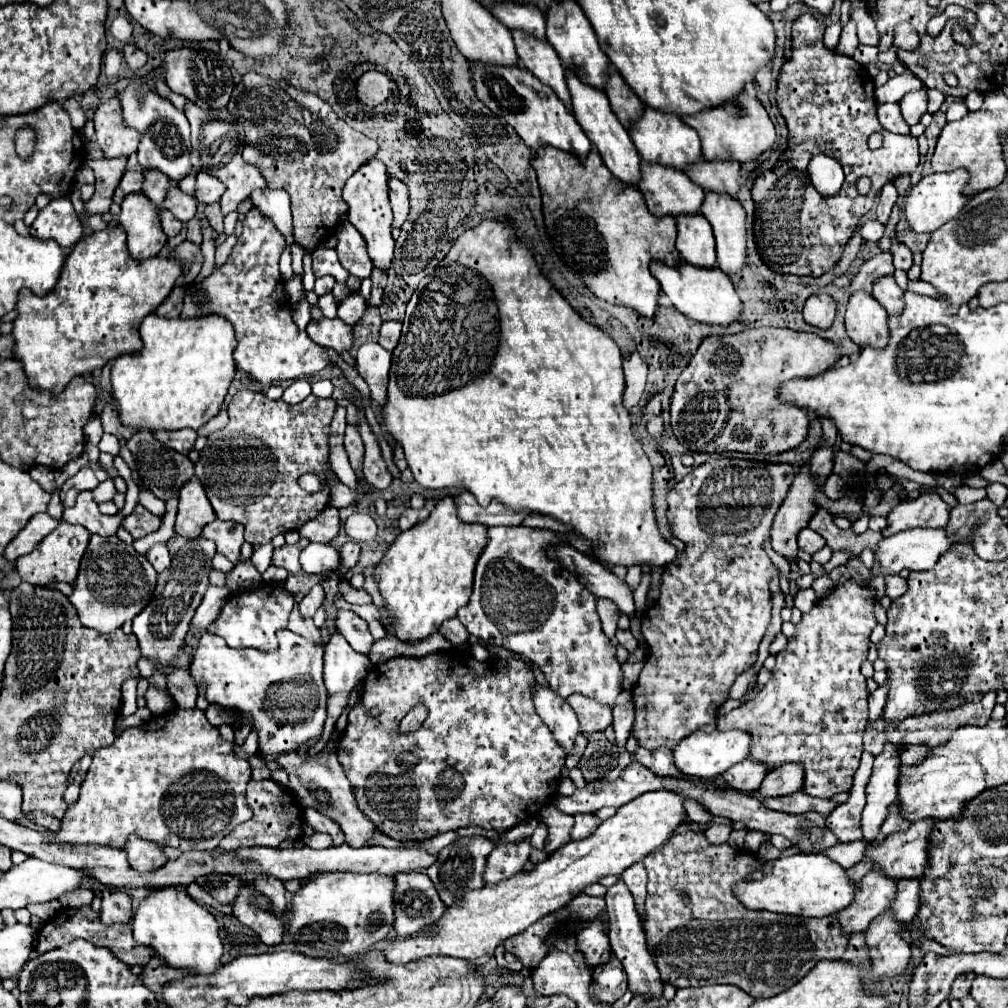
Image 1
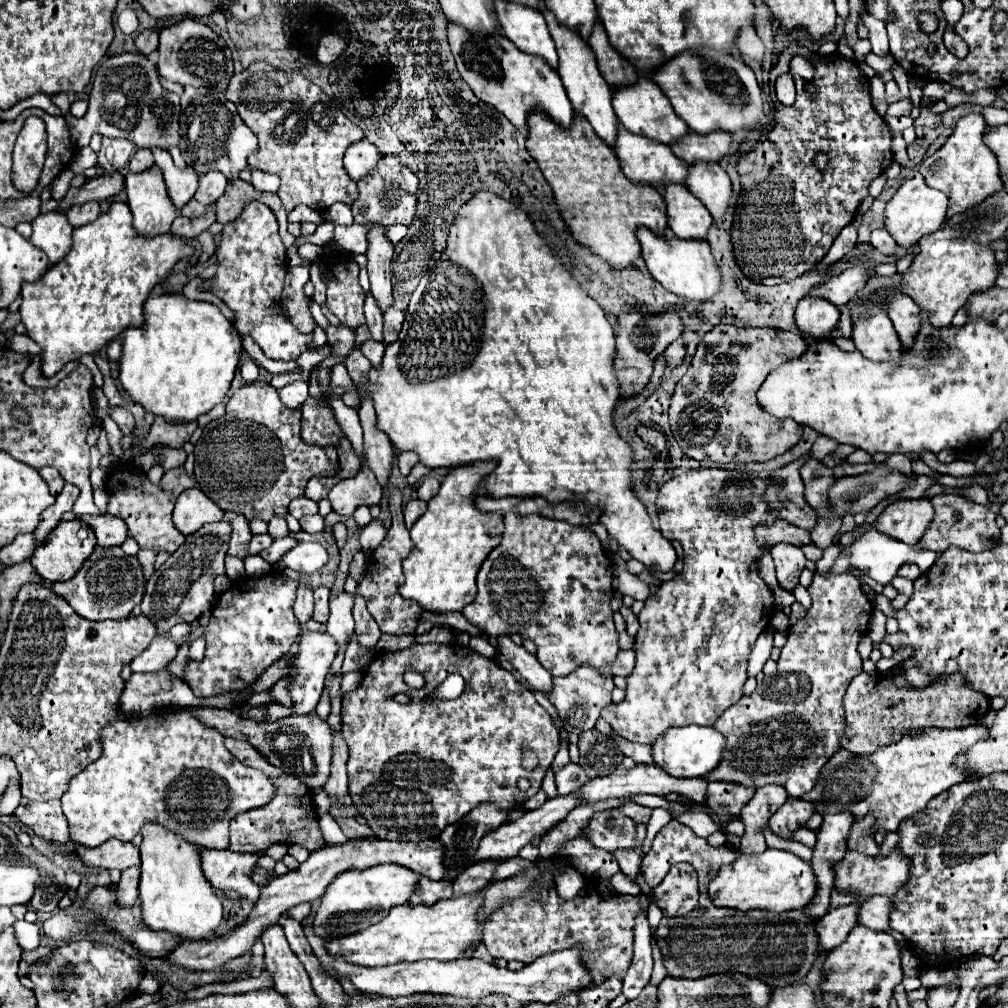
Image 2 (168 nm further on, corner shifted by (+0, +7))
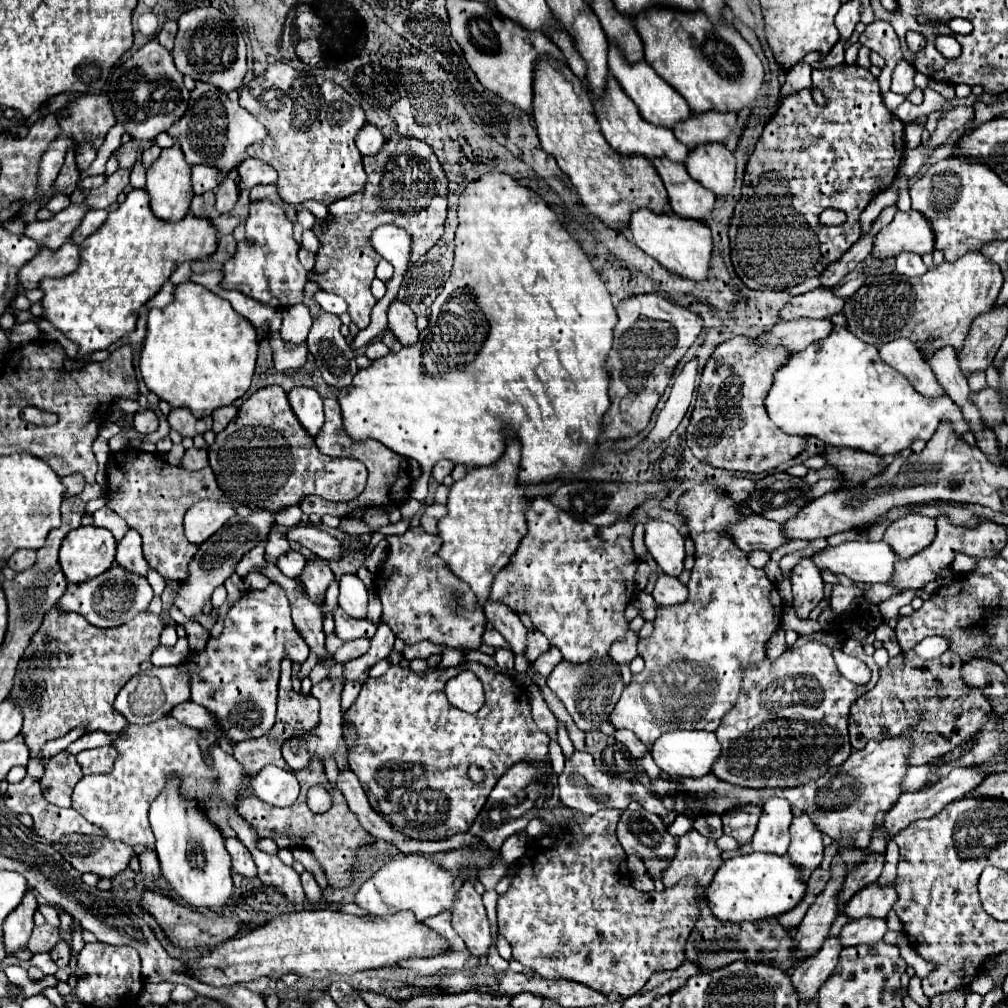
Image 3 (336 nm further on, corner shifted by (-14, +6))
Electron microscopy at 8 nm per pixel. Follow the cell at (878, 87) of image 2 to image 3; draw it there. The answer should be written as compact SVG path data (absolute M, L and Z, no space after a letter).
M900 61L894 69L894 75L892 75L892 85L890 85L890 91L894 93L900 93L900 95L908 95L912 93L914 89L914 75L916 75L916 69L908 63L908 61Z

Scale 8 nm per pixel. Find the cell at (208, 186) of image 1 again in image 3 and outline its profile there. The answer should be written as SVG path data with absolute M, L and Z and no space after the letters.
M224 179L216 189L216 211L230 213L238 201L238 185L234 179Z

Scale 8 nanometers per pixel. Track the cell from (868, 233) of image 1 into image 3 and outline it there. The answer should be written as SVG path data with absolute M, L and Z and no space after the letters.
M900 253L896 257L896 271L900 275L912 277L912 275L924 275L928 271L928 267L922 263L920 255L910 255L910 253Z

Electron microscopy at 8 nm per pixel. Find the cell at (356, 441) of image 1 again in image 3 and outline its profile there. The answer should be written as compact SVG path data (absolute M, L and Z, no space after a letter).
M322 313L314 319L308 333L308 353L314 357L324 381L338 389L338 383L352 383L358 367L354 351L340 333L340 319L330 313Z

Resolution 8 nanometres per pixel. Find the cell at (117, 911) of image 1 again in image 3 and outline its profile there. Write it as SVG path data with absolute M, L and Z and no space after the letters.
M146 849L144 853L140 853L140 867L142 873L148 877L160 877L160 865L156 861L156 851L154 849Z

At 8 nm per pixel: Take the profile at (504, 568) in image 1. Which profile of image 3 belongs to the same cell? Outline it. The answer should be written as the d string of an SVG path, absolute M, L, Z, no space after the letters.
M536 497L526 507L526 521L528 533L512 555L510 563L496 575L490 599L510 605L516 613L528 613L534 627L542 631L550 645L558 647L564 659L570 663L588 663L592 657L608 655L612 643L622 639L628 631L624 609L636 593L634 573L638 567L638 557L632 549L632 531L636 519L624 517L624 521L616 521L616 525L596 527L592 523L572 519L566 511L548 501L548 497Z

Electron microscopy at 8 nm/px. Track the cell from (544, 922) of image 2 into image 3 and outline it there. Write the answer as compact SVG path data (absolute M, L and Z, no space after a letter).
M560 805L552 811L546 811L540 817L540 821L544 823L544 837L558 839L560 843L554 843L548 849L540 849L536 855L522 855L518 859L520 871L512 877L512 883L510 883L508 891L498 895L498 929L508 939L508 943L512 945L516 961L520 961L522 965L540 973L544 979L568 979L568 981L578 981L582 985L588 985L588 987L604 993L610 1001L628 999L628 997L636 995L646 985L646 981L650 979L652 973L658 973L658 971L664 971L664 969L676 969L678 965L682 965L682 961L686 959L684 957L684 945L686 945L688 933L694 929L694 925L698 921L698 915L700 915L698 905L696 905L698 901L696 901L696 879L694 877L686 877L676 887L664 889L662 893L658 893L658 891L642 893L642 891L632 887L632 875L626 867L626 853L616 839L616 825L620 821L620 815L622 815L620 809L602 809L596 815L584 815L584 813L576 813L574 809L568 809L564 805Z

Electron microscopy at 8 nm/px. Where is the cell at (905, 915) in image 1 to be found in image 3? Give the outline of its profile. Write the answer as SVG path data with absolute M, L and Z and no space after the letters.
M858 919L858 921L848 921L842 931L840 931L840 943L844 947L848 945L862 945L862 943L876 943L884 937L886 933L886 921L884 919Z

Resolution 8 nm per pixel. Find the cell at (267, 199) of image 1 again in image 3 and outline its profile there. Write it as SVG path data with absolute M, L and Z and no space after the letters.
M248 157L238 167L238 187L240 189L252 189L254 185L274 185L278 179L278 173L264 161Z

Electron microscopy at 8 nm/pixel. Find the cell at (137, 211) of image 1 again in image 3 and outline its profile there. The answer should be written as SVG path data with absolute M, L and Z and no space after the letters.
M178 143L168 149L162 149L162 153L154 161L154 165L148 167L146 191L150 193L152 211L164 221L180 221L186 215L186 211L190 209L190 201L194 197L192 185L190 185L190 165L186 163L184 153Z

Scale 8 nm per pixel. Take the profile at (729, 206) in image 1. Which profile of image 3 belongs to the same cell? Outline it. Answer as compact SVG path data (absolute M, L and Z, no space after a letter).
M700 145L700 149L690 149L684 167L692 179L712 189L718 197L728 195L734 187L736 161L724 145Z

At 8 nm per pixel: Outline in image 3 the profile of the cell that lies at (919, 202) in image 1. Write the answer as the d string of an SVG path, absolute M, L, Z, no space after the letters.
M898 211L894 221L872 241L874 259L888 259L906 251L918 255L934 251L934 233L922 213Z

